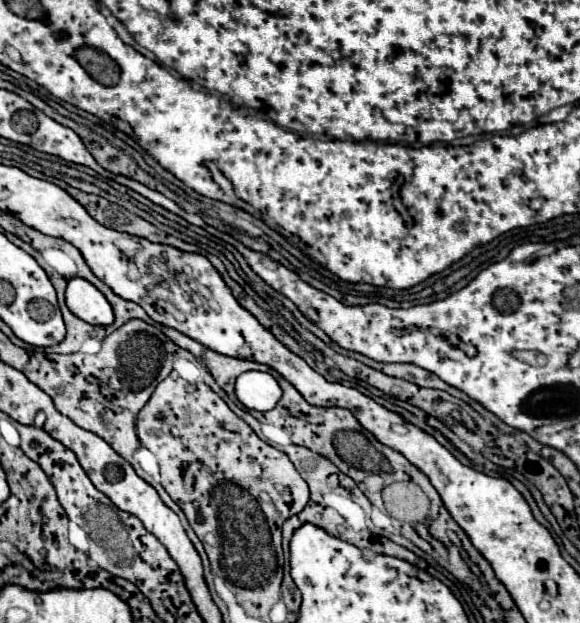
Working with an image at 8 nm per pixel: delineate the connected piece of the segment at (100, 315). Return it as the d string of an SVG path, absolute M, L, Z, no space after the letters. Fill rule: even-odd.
M73 277L65 289L65 301L73 315L91 325L111 325L113 309L105 295L87 279Z

